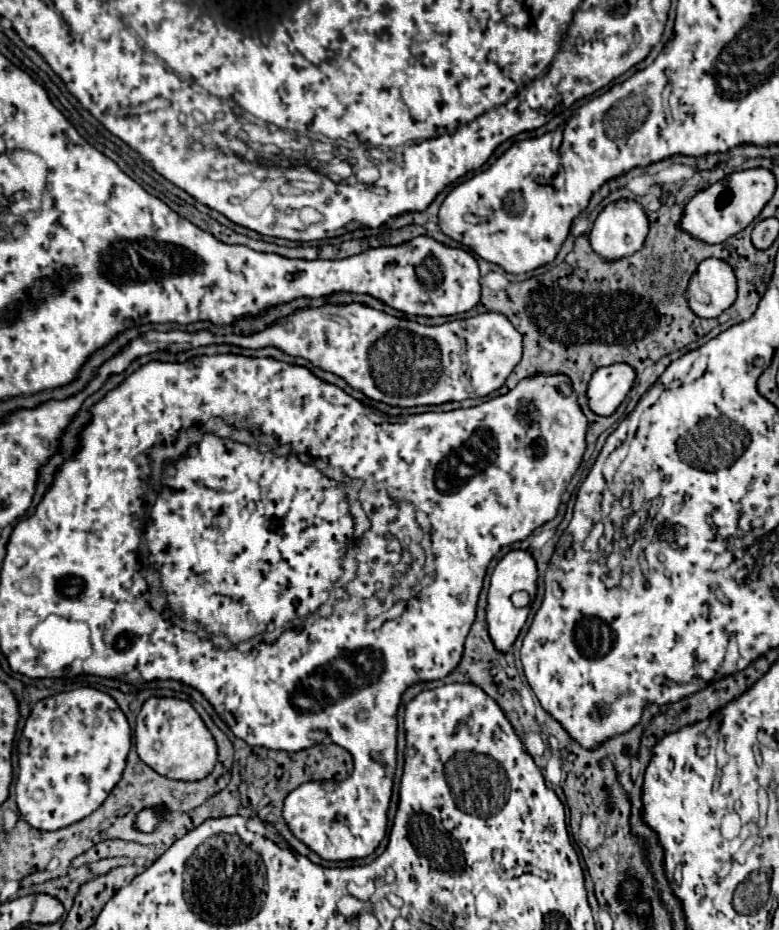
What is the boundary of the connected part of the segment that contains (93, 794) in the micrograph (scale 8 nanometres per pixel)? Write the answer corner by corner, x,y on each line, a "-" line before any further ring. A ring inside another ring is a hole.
80,687
74,691
58,693
54,697
46,697
38,701
32,707
32,713
24,725
22,735
30,741
30,749
26,755
20,755
16,803
18,803
20,815
34,829
44,829
44,831
68,827
88,817
92,811
96,811
120,781
130,745
132,745
128,721
120,711
120,707
116,705
116,701
110,695
92,687
-
54,721
60,723
60,729
56,733
52,727

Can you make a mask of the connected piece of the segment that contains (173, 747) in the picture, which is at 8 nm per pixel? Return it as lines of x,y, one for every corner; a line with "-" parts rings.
152,697
142,705
142,711
136,717
134,741
138,757
154,769
158,775
178,781
200,781
212,773
218,751
216,741
206,729
200,715
188,701
182,699
166,699
166,697

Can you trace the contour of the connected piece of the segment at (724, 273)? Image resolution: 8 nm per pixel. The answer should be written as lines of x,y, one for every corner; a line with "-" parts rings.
704,259
690,279
686,299
698,317
718,317
736,299
732,267
722,259

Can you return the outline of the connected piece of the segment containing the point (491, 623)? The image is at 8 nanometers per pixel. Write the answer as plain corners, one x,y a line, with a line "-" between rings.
510,551
506,553
492,577
490,577
490,591
488,591
488,605
486,605
486,623
488,623
488,633
490,633
490,639
494,643
494,647
500,651
500,653
508,653
512,643
516,641
520,629
524,627
526,619
528,619
528,607
524,609
516,609
512,603
510,603
510,595
514,591
528,591
530,597
536,595
536,561
534,557
528,553
528,551

